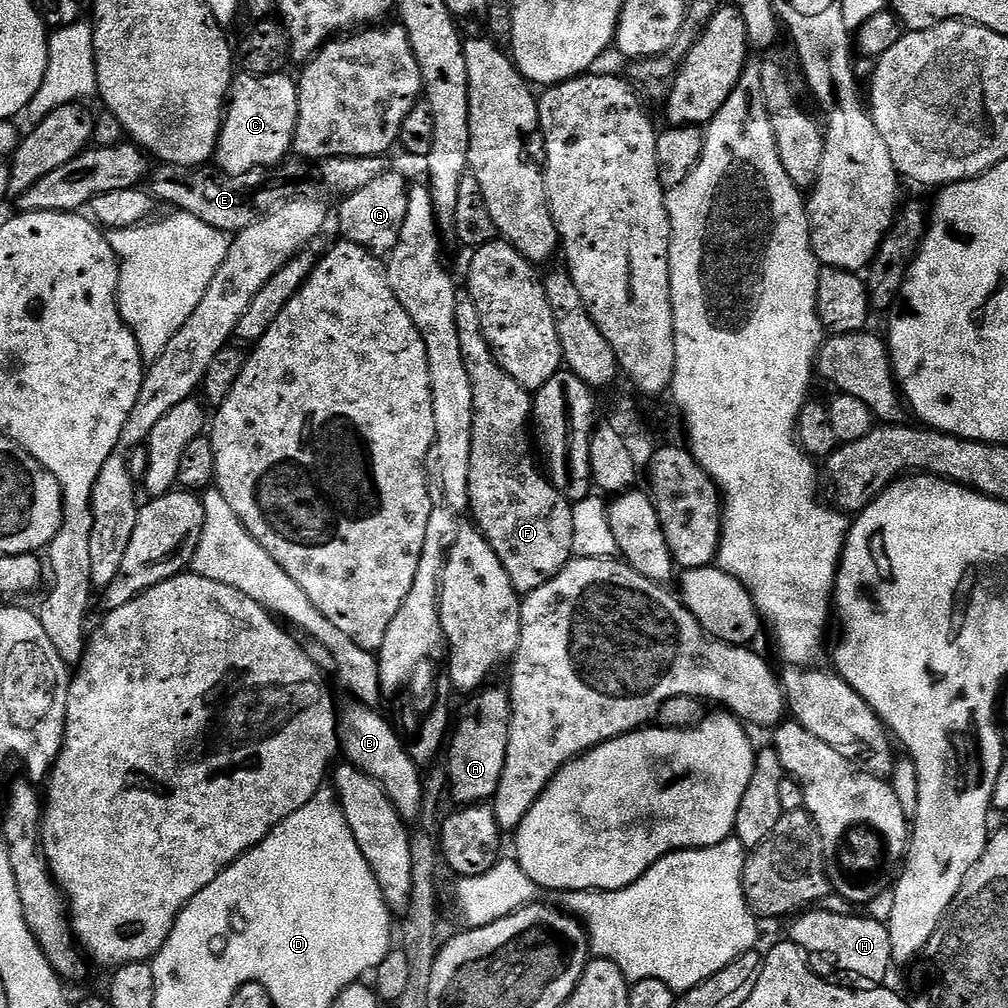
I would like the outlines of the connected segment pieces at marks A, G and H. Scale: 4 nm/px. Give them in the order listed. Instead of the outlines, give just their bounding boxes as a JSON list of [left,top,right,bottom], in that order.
[[446,686,512,806],[339,170,409,253],[791,910,894,981]]

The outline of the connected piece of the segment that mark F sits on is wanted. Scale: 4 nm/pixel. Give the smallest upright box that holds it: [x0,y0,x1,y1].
[456,290,574,594]

